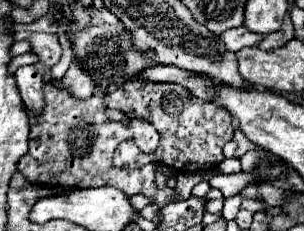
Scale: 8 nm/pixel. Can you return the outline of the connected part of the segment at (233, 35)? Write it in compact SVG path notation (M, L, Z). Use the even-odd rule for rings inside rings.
M245 27L229 29L229 31L221 33L219 37L221 37L221 41L225 43L225 47L227 47L229 51L237 51L237 49L243 49L243 47L259 45L259 41L263 39L263 35L259 35L259 33L251 33L251 31L247 31Z

